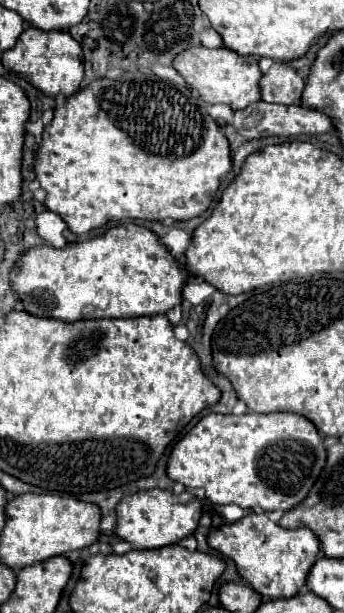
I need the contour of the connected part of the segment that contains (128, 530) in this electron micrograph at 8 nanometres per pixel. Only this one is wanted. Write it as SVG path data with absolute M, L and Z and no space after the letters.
M148 489L124 497L116 507L116 513L118 513L116 525L118 537L128 541L134 549L158 549L180 543L182 539L194 535L204 513L204 503L188 491L176 495L164 489Z

